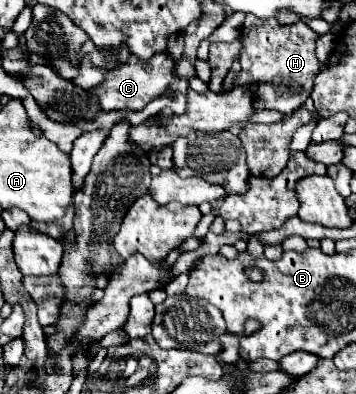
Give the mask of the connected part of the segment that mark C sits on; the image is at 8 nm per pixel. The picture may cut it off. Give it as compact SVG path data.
M167 52L156 53L148 61L140 61L140 57L134 57L134 53L130 53L128 63L112 69L108 73L108 79L104 79L104 83L100 87L92 89L92 93L98 95L98 105L102 107L102 111L112 111L112 109L140 111L140 109L144 109L146 103L163 95L166 89L187 95L189 84L174 83L174 79L170 75L172 67L174 67L174 63Z

